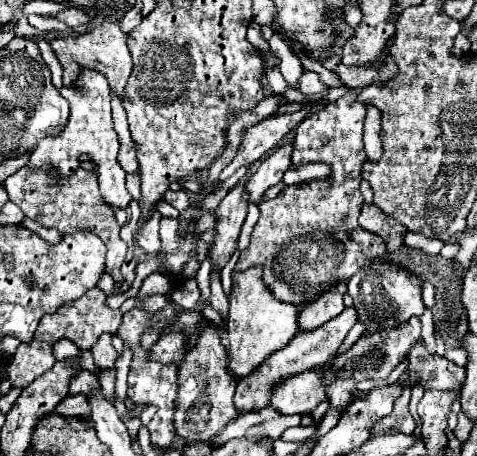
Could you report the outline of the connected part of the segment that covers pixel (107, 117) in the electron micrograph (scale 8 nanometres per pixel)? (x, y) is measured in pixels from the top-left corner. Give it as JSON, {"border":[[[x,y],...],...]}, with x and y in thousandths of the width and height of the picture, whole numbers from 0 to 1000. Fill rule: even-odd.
{"border":[[[170,151],[149,191],[128,191],[128,208],[149,230],[149,257],[119,300],[99,300],[82,309],[78,327],[61,344],[65,371],[115,371],[119,379],[132,379],[132,388],[140,388],[140,379],[157,375],[166,340],[182,336],[208,366],[208,414],[216,436],[229,450],[262,458],[270,450],[270,419],[262,410],[262,375],[245,357],[249,305],[233,261],[233,195],[224,169],[195,151]]]}

